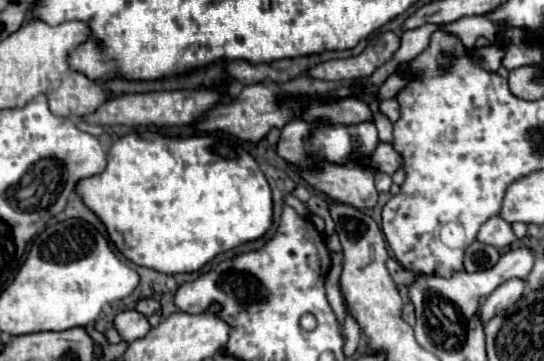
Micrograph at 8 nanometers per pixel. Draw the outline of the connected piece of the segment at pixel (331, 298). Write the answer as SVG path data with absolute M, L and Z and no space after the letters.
M332 264L328 276L326 276L326 296L330 306L334 308L340 324L344 320L344 304L342 304L342 292L340 292L340 274L342 274L342 266L340 264Z

